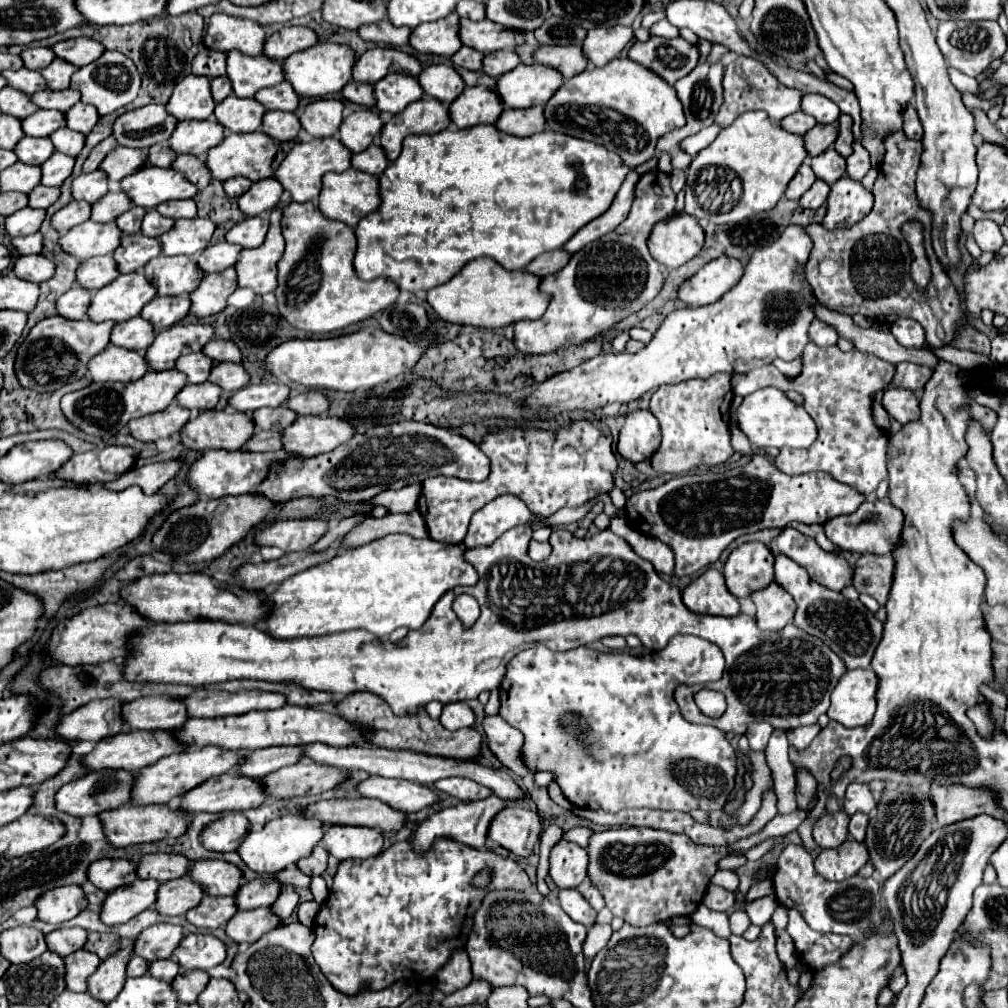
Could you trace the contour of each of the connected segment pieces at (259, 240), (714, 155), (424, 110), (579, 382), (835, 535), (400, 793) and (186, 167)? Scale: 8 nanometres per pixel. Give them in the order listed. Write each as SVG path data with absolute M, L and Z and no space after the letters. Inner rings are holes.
M259 214L259 216L251 216L251 218L245 218L243 222L235 224L227 232L225 238L231 244L239 244L243 248L255 248L255 246L263 244L267 230L269 230L269 216Z
M745 112L745 116L735 118L735 122L719 132L713 144L703 148L687 168L687 188L685 188L685 212L693 214L701 220L701 204L697 202L695 188L699 172L708 166L724 167L734 170L743 182L743 198L737 206L723 214L723 222L739 222L741 218L749 218L757 212L771 210L777 200L785 194L787 184L797 174L799 166L807 158L805 142L801 136L785 132L779 124L771 122L767 112Z
M425 96L415 104L409 104L403 114L393 116L389 124L383 126L381 146L387 154L387 160L397 160L401 152L401 144L409 134L435 134L451 128L449 110L435 98Z
M791 224L785 228L785 232L771 242L769 246L759 248L749 264L745 266L743 278L733 286L725 296L721 296L717 302L699 306L699 308L679 308L673 310L659 330L653 334L653 340L639 352L629 354L599 354L573 370L555 374L547 382L537 384L537 388L527 396L527 402L531 406L549 406L553 410L571 410L571 408L601 408L613 402L627 404L639 396L643 396L649 390L655 390L663 384L679 384L689 378L707 378L717 372L729 372L729 374L747 374L753 368L771 364L775 358L781 360L795 360L803 354L803 348L809 342L809 326L815 320L815 306L817 298L809 284L803 278L805 264L811 256L813 240L807 234L803 226Z
M887 498L883 500L865 500L857 512L849 516L837 516L823 524L823 532L827 538L843 550L859 552L859 554L889 554L899 544L899 534L905 524L905 518L895 506L889 504Z
M369 776L357 788L359 788L361 796L379 798L381 802L385 802L397 810L405 810L405 812L419 812L419 810L439 802L439 796L433 788L413 784L409 780Z
M183 154L177 156L173 168L177 168L177 170L183 172L191 182L195 182L199 190L207 188L207 186L211 184L211 180L213 180L213 178L211 178L211 170L209 170L209 166L205 164L205 160L195 158L195 156L183 156Z

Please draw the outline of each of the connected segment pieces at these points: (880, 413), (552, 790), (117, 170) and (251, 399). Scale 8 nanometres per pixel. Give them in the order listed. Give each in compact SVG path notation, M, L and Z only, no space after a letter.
M881 403L873 404L872 414L876 426L888 432L891 428L890 417Z
M552 781L549 785L548 785L548 792L549 792L549 796L550 798L560 807L562 807L565 810L571 810L573 809L574 805L571 804L564 796L564 794L562 793L561 788L559 787L559 785L555 782Z
M117 146L115 152L111 152L99 168L103 172L107 172L109 180L121 182L123 178L127 178L127 176L135 174L139 168L143 168L145 162L147 162L147 150Z
M267 382L267 384L251 384L235 392L235 396L229 398L229 404L241 412L255 412L263 406L281 406L287 402L291 388L283 386L279 382Z

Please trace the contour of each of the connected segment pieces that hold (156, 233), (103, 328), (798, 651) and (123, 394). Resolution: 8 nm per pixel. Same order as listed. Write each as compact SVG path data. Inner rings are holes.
M153 208L153 210L149 210L149 212L147 212L147 216L143 218L141 232L143 232L145 236L159 238L159 236L163 236L165 232L169 232L173 226L175 226L175 220L161 216L161 214Z
M51 316L41 320L39 324L33 326L29 336L17 350L15 372L19 376L19 382L25 388L37 392L53 392L67 382L81 380L83 376L87 376L89 360L109 346L113 326L115 326L113 320L107 320L103 324L97 324L89 318L67 320L63 316Z
M519 526L507 530L489 546L477 546L467 552L467 560L475 564L479 572L479 584L475 588L455 588L455 592L447 592L439 604L435 604L435 612L427 618L423 628L411 630L403 640L391 642L385 638L377 638L367 630L349 630L315 638L293 638L293 640L275 640L267 636L267 632L259 626L249 624L223 624L223 622L187 622L187 624L151 624L139 636L131 640L131 654L125 658L125 678L135 682L169 682L169 684L189 684L189 686L205 686L205 684L223 684L229 680L263 680L263 682L279 682L279 684L297 684L305 690L323 690L337 692L343 696L355 692L373 692L381 696L395 714L415 712L415 708L429 704L431 700L441 700L443 704L471 700L477 698L483 690L495 690L503 682L506 666L513 656L524 648L542 643L553 651L567 651L591 644L595 640L607 636L629 636L635 634L649 652L663 650L669 640L677 634L693 634L701 636L713 644L717 644L725 656L725 672L723 678L713 686L723 692L727 698L727 710L719 718L709 718L695 710L693 694L705 684L685 686L679 684L675 688L675 702L681 708L681 716L687 722L695 724L711 724L723 732L745 734L751 722L769 722L773 728L793 730L797 726L817 724L817 718L829 708L829 694L837 686L839 678L847 672L843 660L819 638L809 636L797 626L789 624L781 632L763 632L757 628L755 620L737 614L733 618L721 616L697 616L685 608L681 602L681 592L677 586L665 582L653 568L649 560L643 560L633 552L633 548L611 530L603 530L591 538L575 538L571 532L555 528L551 532L549 544L553 552L547 560L533 562L527 554L527 546L531 540L531 528ZM459 594L471 594L481 608L475 626L465 628L459 616L453 612L453 598Z
M175 368L163 370L163 372L151 370L151 372L147 372L147 376L135 380L135 382L127 382L127 384L93 382L83 390L65 394L61 398L61 410L67 416L67 420L71 420L77 428L81 428L87 434L97 436L97 438L113 436L123 426L127 426L131 420L147 416L147 414L155 414L155 412L167 408L185 384L187 384L187 376L183 376L183 372L177 372Z

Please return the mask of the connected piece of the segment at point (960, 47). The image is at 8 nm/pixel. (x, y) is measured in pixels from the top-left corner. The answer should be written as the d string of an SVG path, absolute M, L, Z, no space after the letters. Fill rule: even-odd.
M939 22L937 28L937 44L947 60L949 66L961 70L967 76L977 78L995 58L1001 58L1005 54L1005 36L997 22Z

